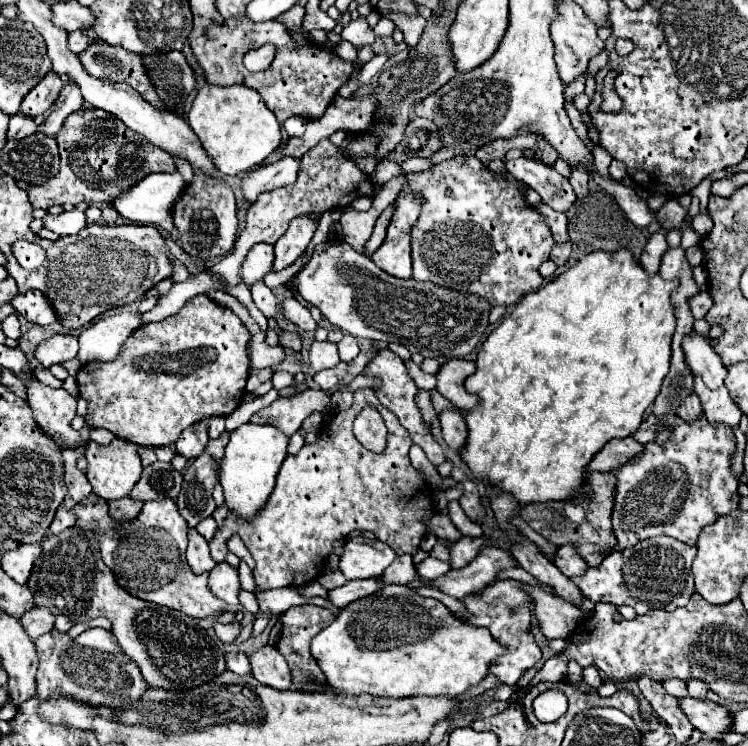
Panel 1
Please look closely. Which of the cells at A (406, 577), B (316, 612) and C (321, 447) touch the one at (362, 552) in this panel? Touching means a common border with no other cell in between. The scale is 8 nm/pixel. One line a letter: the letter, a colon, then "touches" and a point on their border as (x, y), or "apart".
A: touches (388, 565)
B: apart
C: touches (391, 548)

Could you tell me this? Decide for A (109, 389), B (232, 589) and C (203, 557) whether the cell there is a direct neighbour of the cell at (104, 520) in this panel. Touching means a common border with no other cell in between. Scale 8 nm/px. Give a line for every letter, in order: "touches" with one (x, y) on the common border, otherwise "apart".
A: apart
B: touches (216, 595)
C: touches (186, 557)

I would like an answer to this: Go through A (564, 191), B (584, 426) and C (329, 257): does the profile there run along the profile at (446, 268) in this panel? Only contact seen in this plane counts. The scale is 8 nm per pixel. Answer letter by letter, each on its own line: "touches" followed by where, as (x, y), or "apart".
A: touches (514, 177)
B: touches (527, 294)
C: touches (453, 288)

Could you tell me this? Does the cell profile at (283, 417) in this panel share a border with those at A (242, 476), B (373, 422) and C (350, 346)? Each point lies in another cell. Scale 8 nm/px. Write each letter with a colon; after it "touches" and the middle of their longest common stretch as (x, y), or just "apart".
A: touches (271, 425)
B: apart
C: apart

